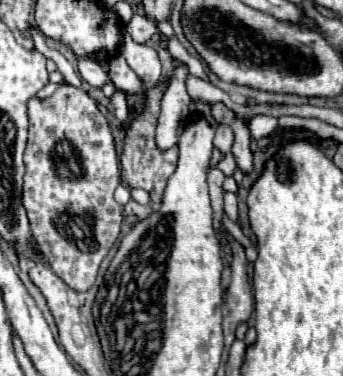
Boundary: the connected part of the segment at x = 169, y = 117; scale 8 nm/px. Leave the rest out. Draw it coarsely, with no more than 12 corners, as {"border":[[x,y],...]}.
{"border":[[179,63],[161,99],[155,143],[159,151],[177,145],[189,115],[187,63]]}

